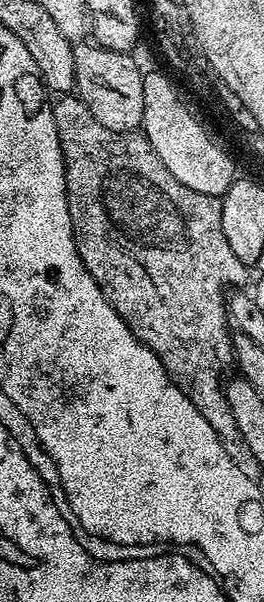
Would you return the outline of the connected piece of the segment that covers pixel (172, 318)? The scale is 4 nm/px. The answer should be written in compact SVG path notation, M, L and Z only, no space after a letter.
M76 95L58 96L52 102L52 107L55 127L65 160L65 190L67 191L71 227L73 228L75 247L79 251L79 259L83 259L87 271L97 280L97 286L103 291L107 303L111 303L111 307L115 307L115 311L127 323L129 330L151 351L155 351L159 363L163 363L163 367L169 378L175 383L175 387L179 387L179 391L183 391L183 395L187 395L187 399L191 399L191 403L195 403L195 407L199 407L199 415L203 415L203 419L207 419L207 423L211 423L211 427L215 427L215 431L223 439L236 438L237 424L225 398L223 376L221 377L221 369L230 368L233 365L233 338L227 312L227 293L221 288L231 284L232 281L243 280L247 276L247 270L243 262L235 255L235 251L231 251L231 243L227 243L227 235L223 235L221 197L203 195L199 191L191 191L191 187L183 187L183 183L179 183L179 179L175 179L175 175L171 175L171 171L167 171L167 167L163 167L159 155L155 155L155 151L148 139L145 138L144 132L116 133L103 127L93 118L91 111L87 111L87 107L80 97Z

